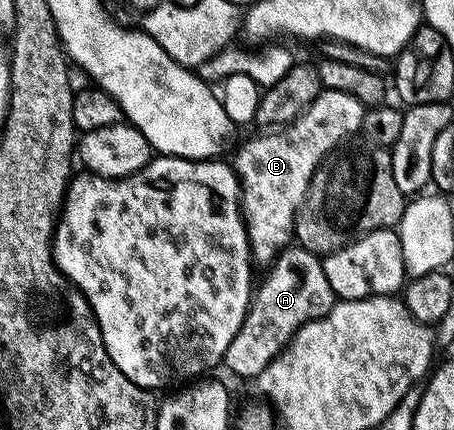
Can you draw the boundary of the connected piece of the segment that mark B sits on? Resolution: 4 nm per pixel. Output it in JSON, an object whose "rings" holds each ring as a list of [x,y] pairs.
{"rings":[[[324,89],[305,113],[287,126],[255,133],[259,135],[238,144],[239,152],[233,158],[233,166],[235,176],[239,178],[239,206],[243,208],[251,258],[256,264],[270,265],[280,251],[292,246],[295,218],[305,201],[315,170],[332,151],[354,136],[351,134],[359,131],[364,110],[357,97]]]}

